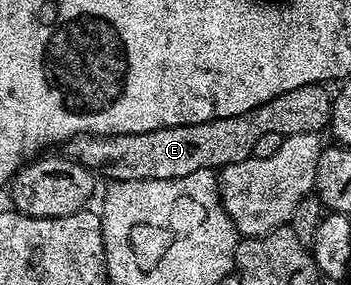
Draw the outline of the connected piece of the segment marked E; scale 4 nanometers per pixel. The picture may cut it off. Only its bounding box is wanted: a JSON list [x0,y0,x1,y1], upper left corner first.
[63,84,333,182]

